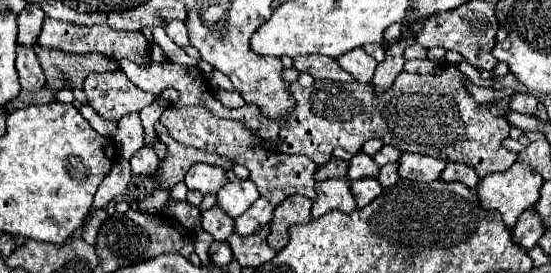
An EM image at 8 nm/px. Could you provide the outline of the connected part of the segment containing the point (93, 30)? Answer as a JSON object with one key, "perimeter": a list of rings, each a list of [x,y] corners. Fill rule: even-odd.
{"perimeter":[[[51,17],[43,21],[43,31],[37,43],[45,49],[55,47],[55,49],[69,51],[69,53],[97,51],[109,59],[131,59],[135,63],[145,63],[145,59],[149,59],[151,55],[151,47],[141,31],[117,31],[117,29],[111,29],[109,25],[75,25],[75,23],[65,23],[65,21],[51,19]]]}

